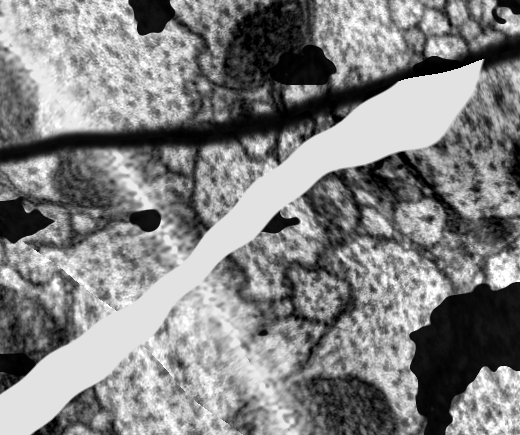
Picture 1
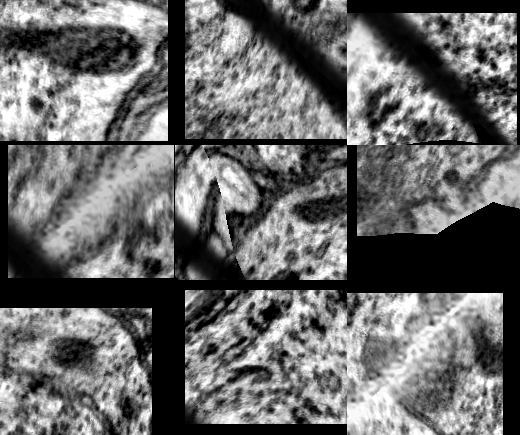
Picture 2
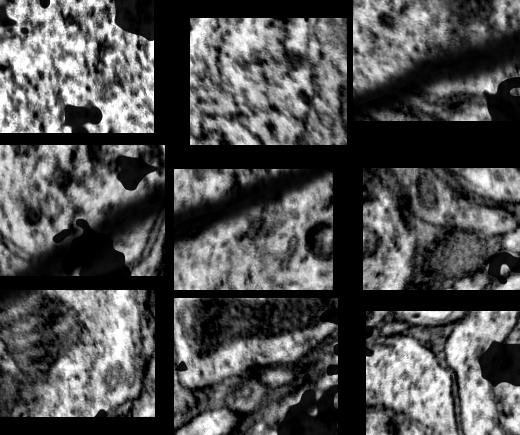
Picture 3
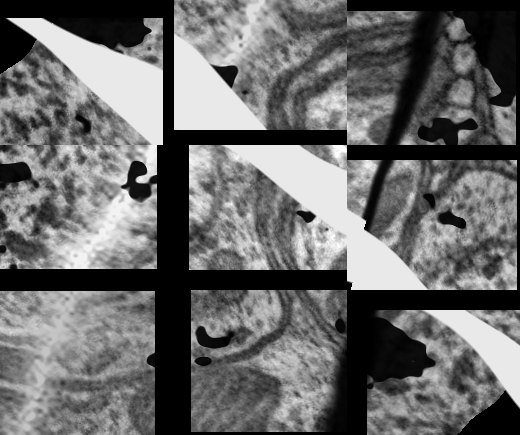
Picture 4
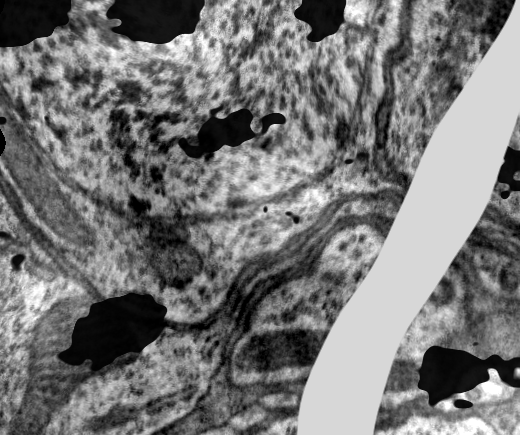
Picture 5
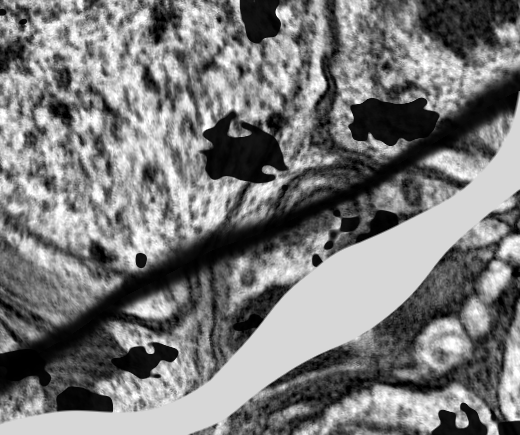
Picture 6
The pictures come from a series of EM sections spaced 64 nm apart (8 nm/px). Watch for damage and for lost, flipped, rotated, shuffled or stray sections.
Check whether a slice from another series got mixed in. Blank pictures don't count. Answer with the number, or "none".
1

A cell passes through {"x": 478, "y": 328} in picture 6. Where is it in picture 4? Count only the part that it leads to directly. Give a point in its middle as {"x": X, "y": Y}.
{"x": 462, "y": 92}

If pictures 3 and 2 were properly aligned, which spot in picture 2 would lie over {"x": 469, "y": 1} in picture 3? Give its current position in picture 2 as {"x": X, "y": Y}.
{"x": 381, "y": 192}

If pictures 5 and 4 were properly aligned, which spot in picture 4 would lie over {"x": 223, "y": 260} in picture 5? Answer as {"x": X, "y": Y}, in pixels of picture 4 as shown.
{"x": 251, "y": 240}

